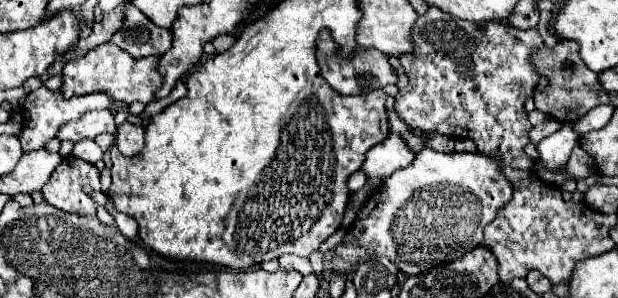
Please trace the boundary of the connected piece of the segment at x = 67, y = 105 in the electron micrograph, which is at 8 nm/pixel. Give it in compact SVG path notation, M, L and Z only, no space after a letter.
M39 88L31 94L27 94L25 98L25 104L21 108L21 114L23 114L23 132L19 134L19 140L23 144L23 150L25 152L31 152L31 150L39 150L43 148L51 138L55 138L59 126L63 126L63 122L71 122L71 120L77 120L81 118L85 112L89 110L125 110L127 104L125 102L119 102L107 94L87 94L87 96L79 96L79 98L69 98L65 100L63 94L59 90L51 92L47 88Z

